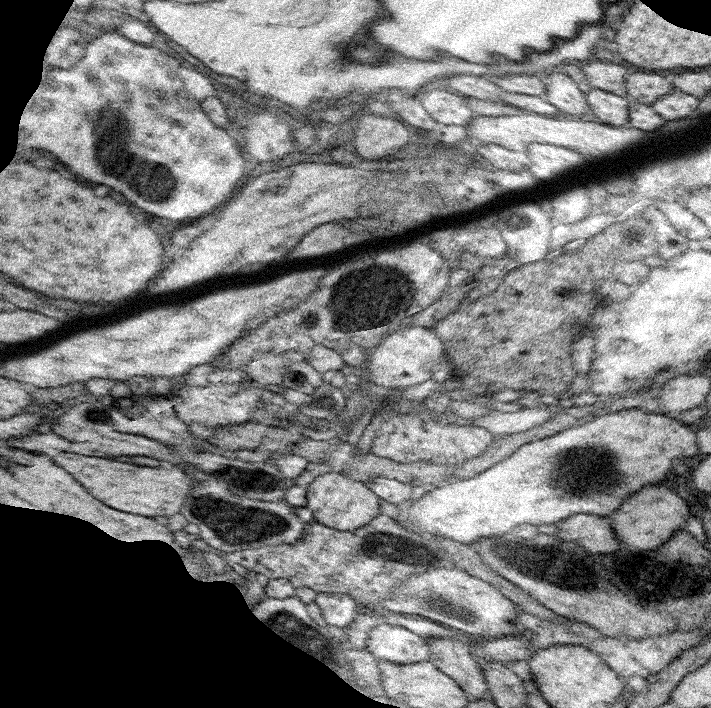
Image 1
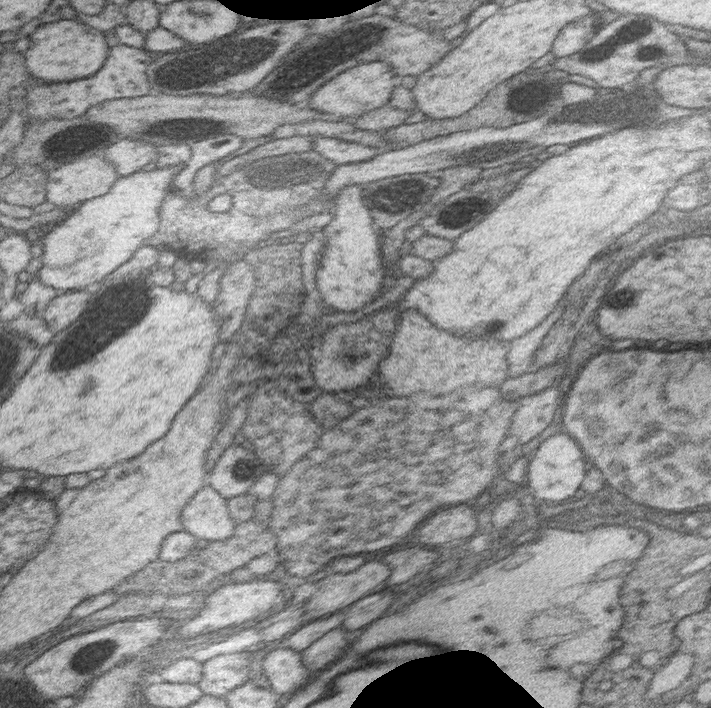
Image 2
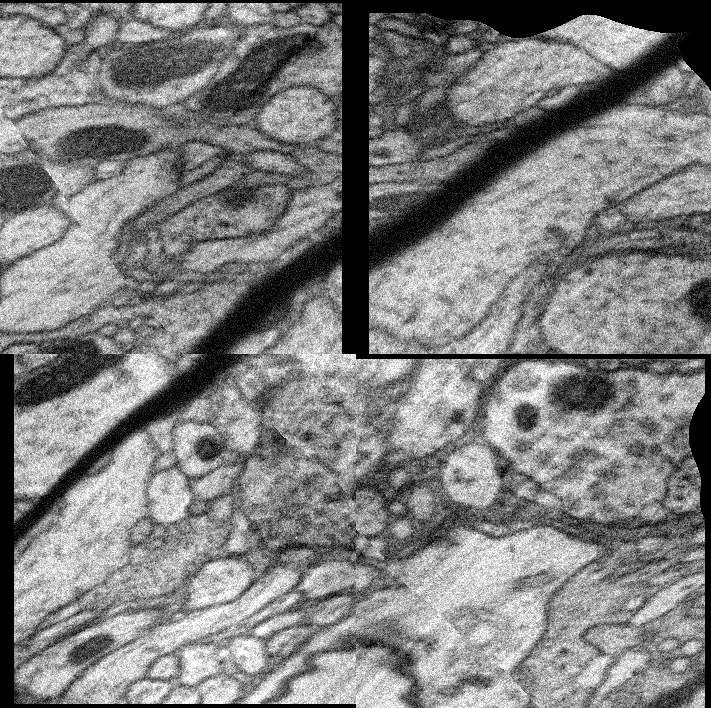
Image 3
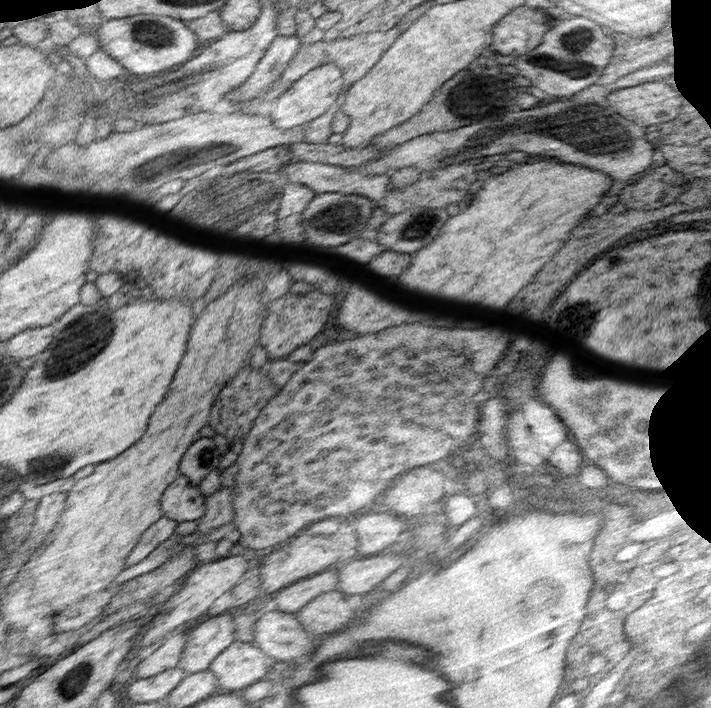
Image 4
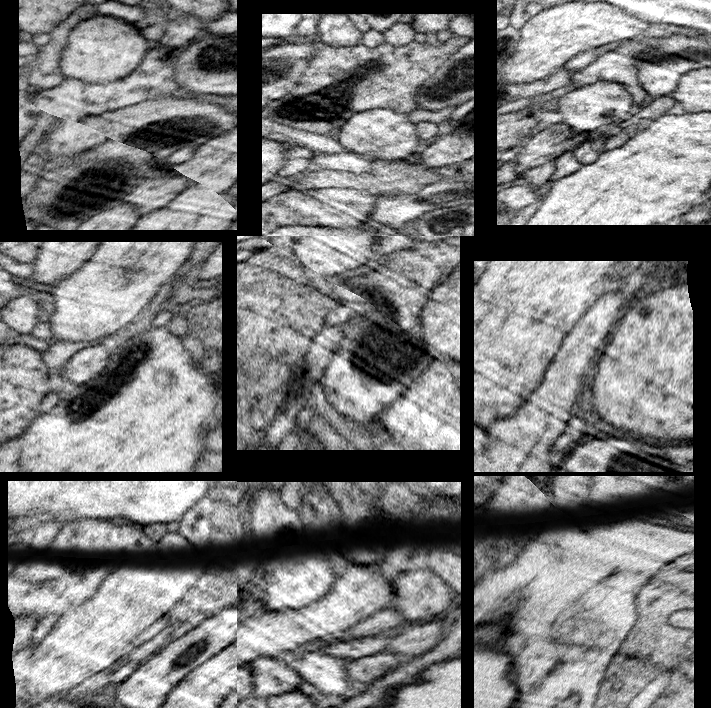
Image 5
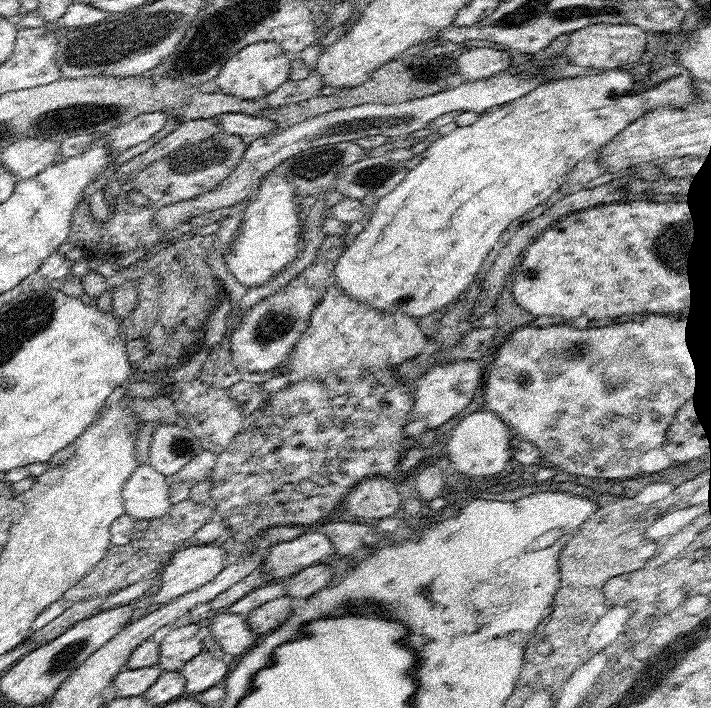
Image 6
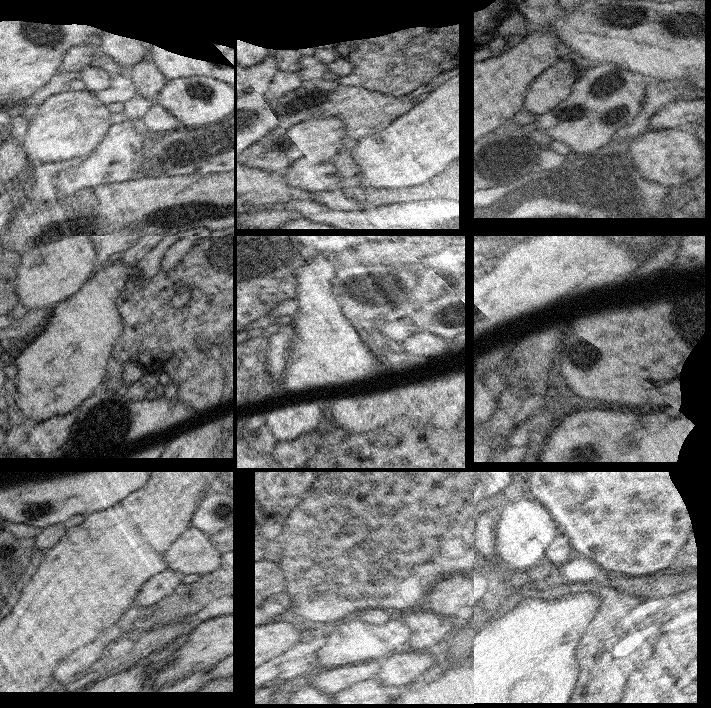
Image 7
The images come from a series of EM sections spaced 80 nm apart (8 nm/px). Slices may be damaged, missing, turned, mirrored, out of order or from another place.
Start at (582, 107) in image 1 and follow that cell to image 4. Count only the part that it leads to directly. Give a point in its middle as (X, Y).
(279, 634)

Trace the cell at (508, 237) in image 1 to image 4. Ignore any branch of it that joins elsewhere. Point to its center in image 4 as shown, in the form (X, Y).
(202, 456)

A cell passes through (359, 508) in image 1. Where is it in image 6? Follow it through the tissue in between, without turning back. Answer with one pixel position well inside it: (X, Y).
(260, 69)

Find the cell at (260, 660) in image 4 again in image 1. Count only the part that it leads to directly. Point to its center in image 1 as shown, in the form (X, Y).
(608, 77)

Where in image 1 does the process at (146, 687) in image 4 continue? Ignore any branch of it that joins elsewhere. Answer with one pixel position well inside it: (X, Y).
(679, 105)

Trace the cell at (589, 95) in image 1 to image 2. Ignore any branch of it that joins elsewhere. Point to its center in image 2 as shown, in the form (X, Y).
(223, 674)

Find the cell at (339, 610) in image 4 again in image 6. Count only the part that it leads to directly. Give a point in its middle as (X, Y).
(272, 615)

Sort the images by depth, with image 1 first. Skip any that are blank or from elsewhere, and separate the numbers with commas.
1, 5, 3, 6, 2, 7, 4

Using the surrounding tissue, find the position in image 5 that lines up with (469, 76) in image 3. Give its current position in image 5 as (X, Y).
(509, 49)

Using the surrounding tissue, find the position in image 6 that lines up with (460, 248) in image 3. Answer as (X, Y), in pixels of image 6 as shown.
(438, 231)

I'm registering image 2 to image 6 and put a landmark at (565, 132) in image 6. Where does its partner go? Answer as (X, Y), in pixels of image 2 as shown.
(653, 166)

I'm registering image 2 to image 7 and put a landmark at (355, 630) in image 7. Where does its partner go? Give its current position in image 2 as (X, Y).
(331, 581)

